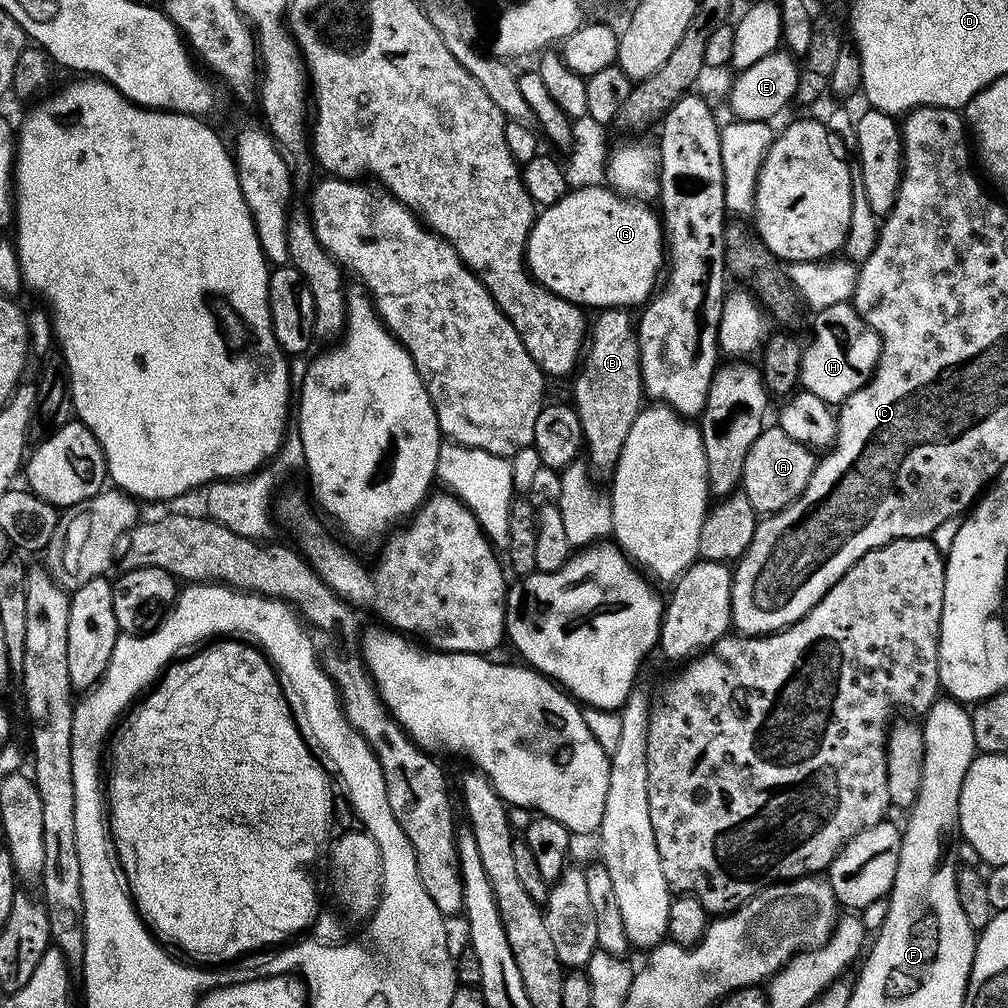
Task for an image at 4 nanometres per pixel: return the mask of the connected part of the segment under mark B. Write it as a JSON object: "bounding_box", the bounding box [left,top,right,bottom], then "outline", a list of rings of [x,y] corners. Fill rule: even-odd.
{"bounding_box":[572,309,644,474],"outline":[[[603,309],[595,316],[590,324],[585,354],[572,380],[572,404],[581,420],[586,456],[588,454],[591,467],[601,468],[608,474],[615,469],[626,434],[630,434],[630,426],[634,426],[634,419],[642,411],[644,391],[640,343],[633,317],[631,320],[625,309]]]}

